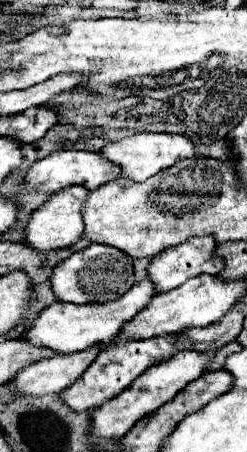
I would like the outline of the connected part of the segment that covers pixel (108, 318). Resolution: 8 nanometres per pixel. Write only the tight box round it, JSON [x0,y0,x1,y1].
[23,280,155,354]

